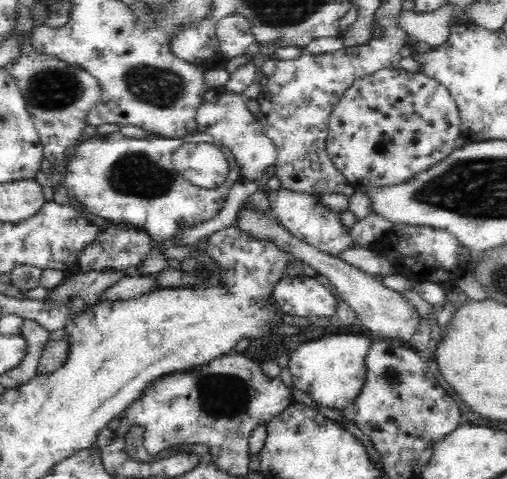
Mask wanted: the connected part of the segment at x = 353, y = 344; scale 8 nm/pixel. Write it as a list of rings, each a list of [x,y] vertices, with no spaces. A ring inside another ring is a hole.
[[[329,334],[302,343],[289,353],[288,368],[295,387],[309,393],[323,407],[339,409],[347,407],[363,387],[365,356],[371,341],[361,334]]]

